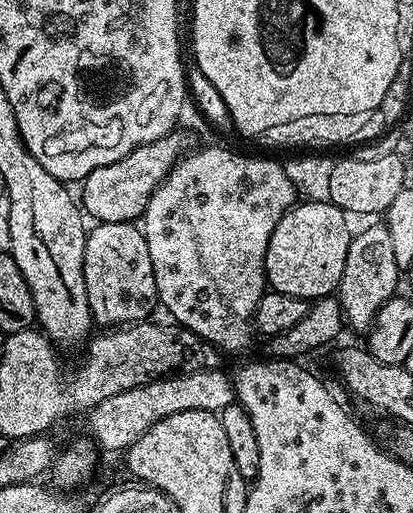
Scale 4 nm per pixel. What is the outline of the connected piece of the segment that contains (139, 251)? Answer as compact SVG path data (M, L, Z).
M134 222L99 223L87 231L85 257L85 293L89 293L92 320L104 328L137 323L157 307L159 294L153 277L153 261L149 261L149 245L142 230Z

